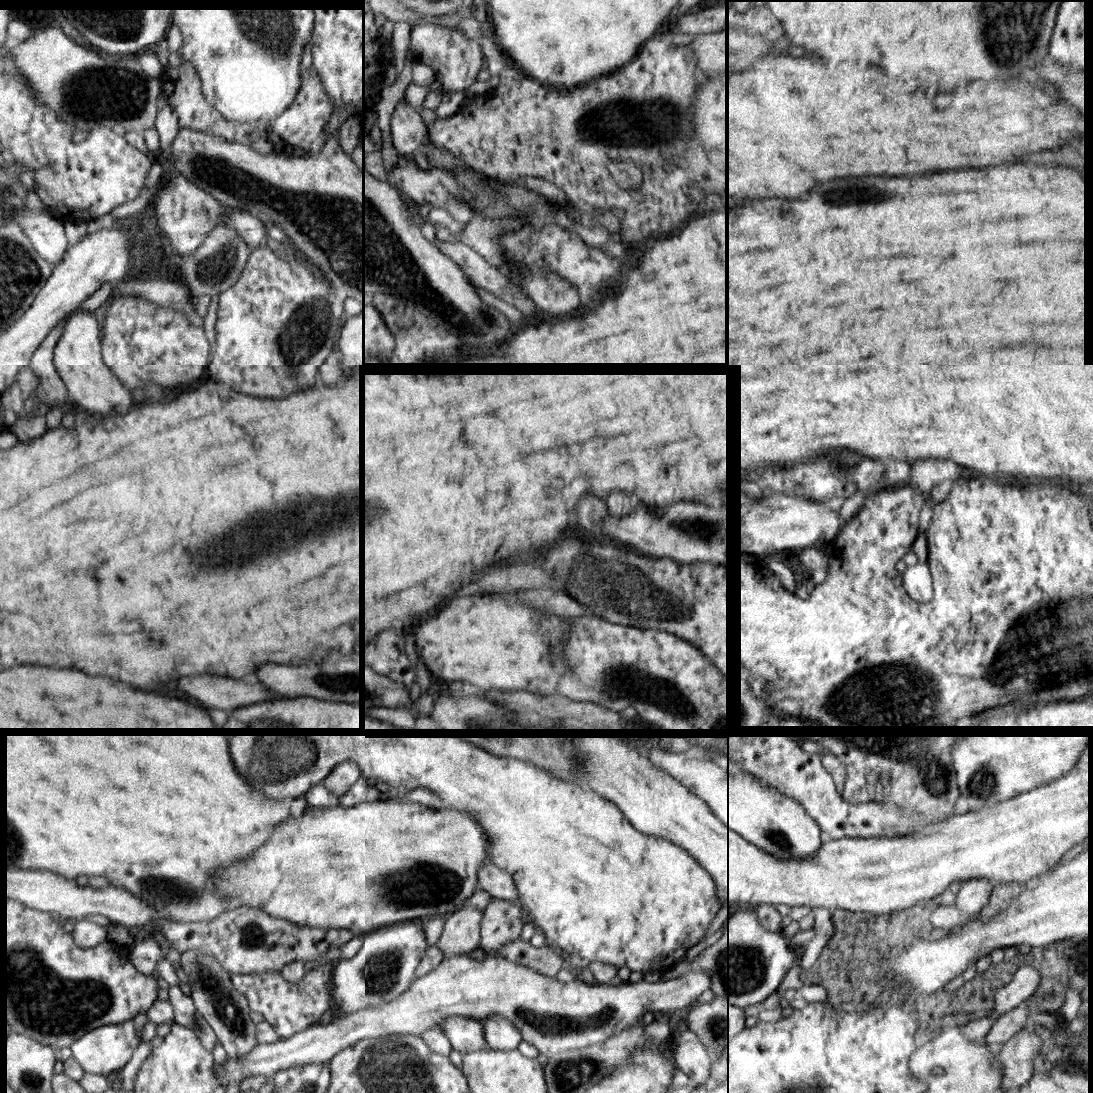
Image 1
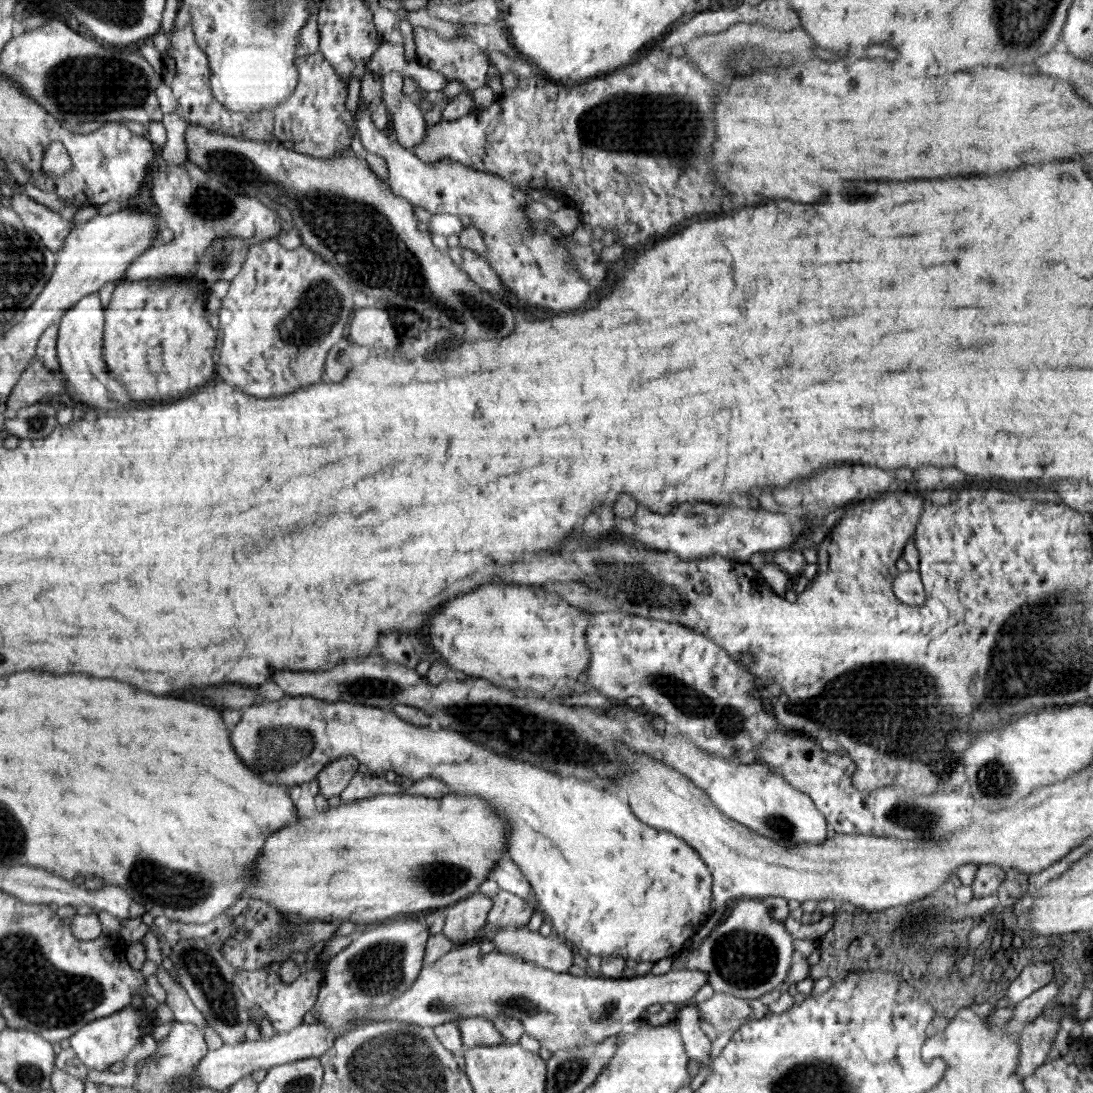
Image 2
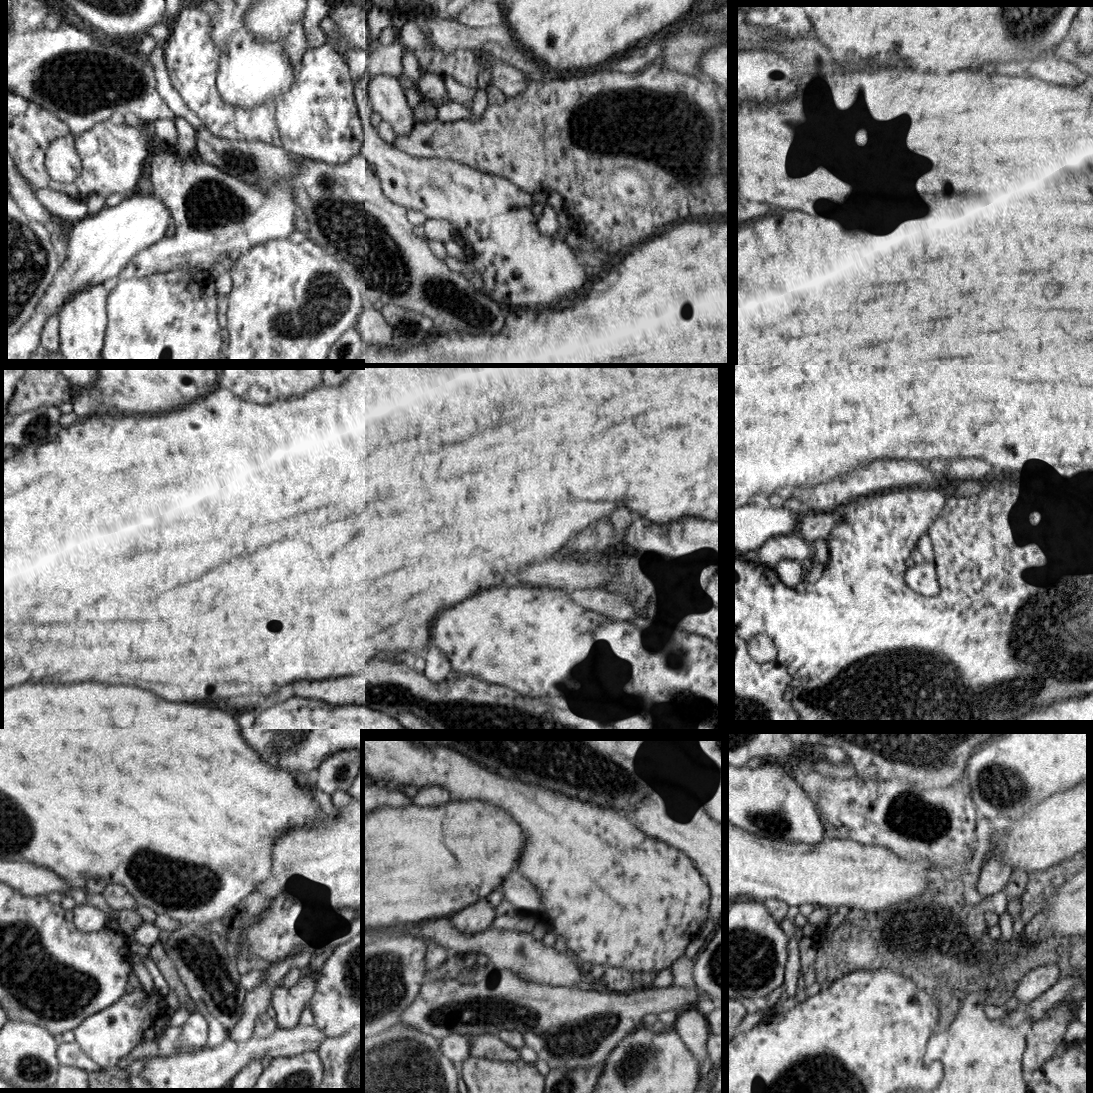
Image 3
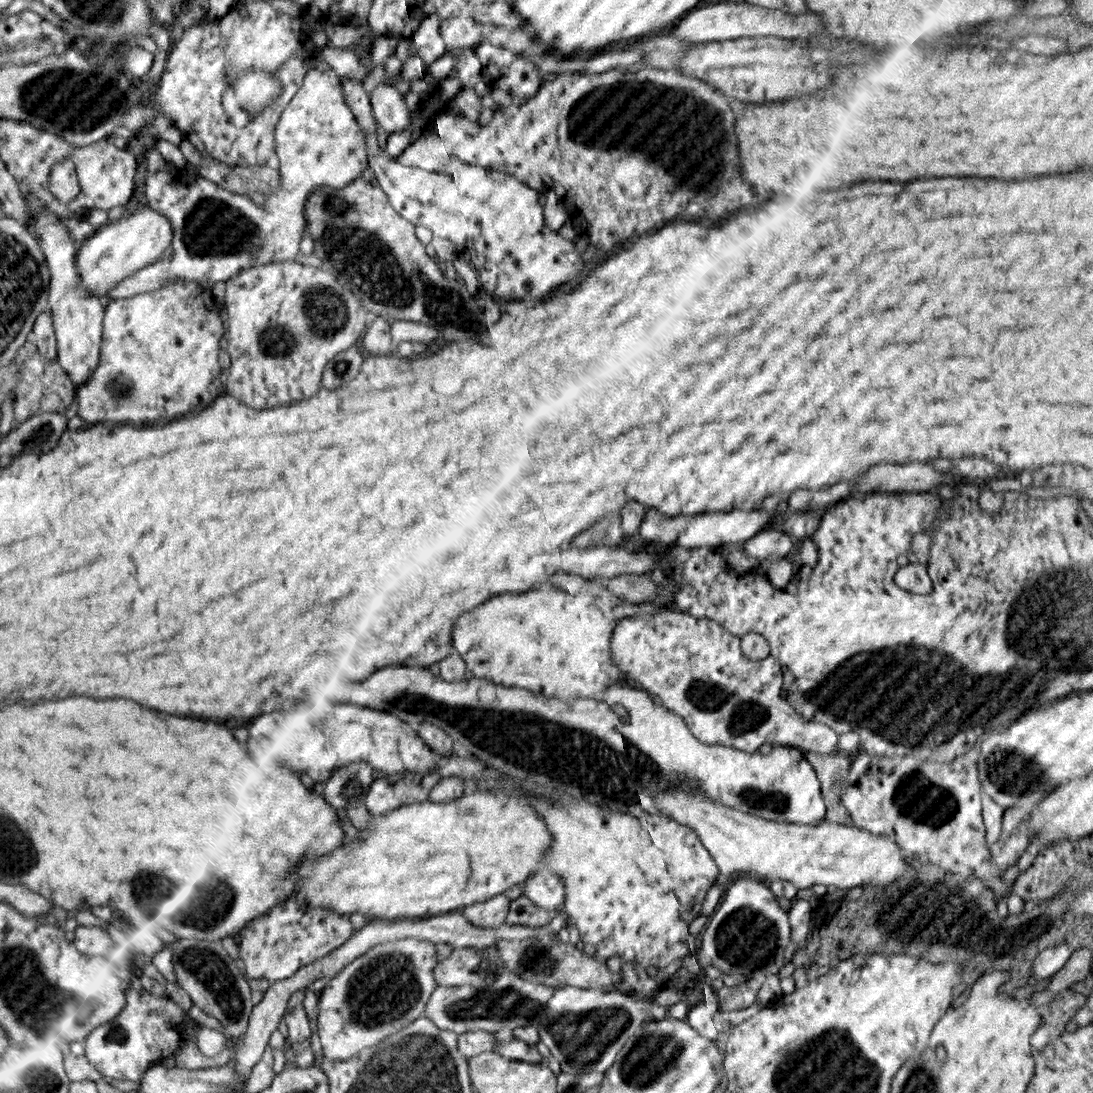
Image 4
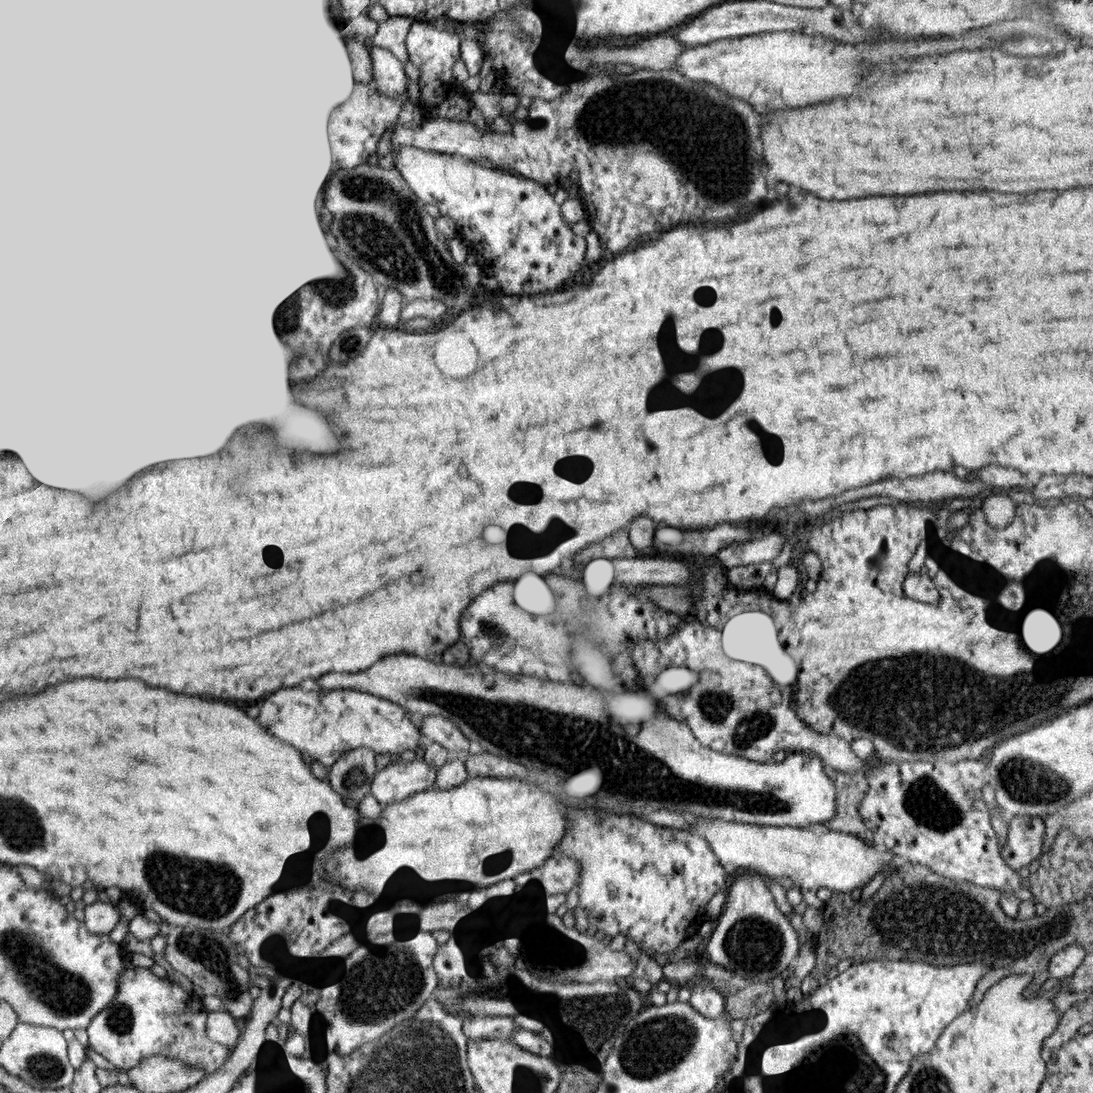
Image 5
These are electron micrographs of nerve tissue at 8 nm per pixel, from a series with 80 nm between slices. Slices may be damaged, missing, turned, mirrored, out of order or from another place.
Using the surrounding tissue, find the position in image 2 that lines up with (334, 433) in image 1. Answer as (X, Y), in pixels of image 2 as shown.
(339, 434)

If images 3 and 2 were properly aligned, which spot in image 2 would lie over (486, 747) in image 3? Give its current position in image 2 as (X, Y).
(489, 737)

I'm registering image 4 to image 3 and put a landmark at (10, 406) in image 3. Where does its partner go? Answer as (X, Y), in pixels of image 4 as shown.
(11, 412)

